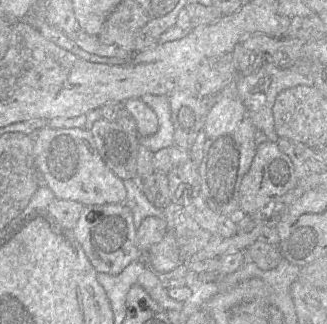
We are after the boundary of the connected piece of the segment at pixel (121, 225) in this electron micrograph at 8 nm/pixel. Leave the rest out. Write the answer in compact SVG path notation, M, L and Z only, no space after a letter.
M120 203L84 206L73 232L97 273L117 275L131 262L141 259L136 229L131 209Z

